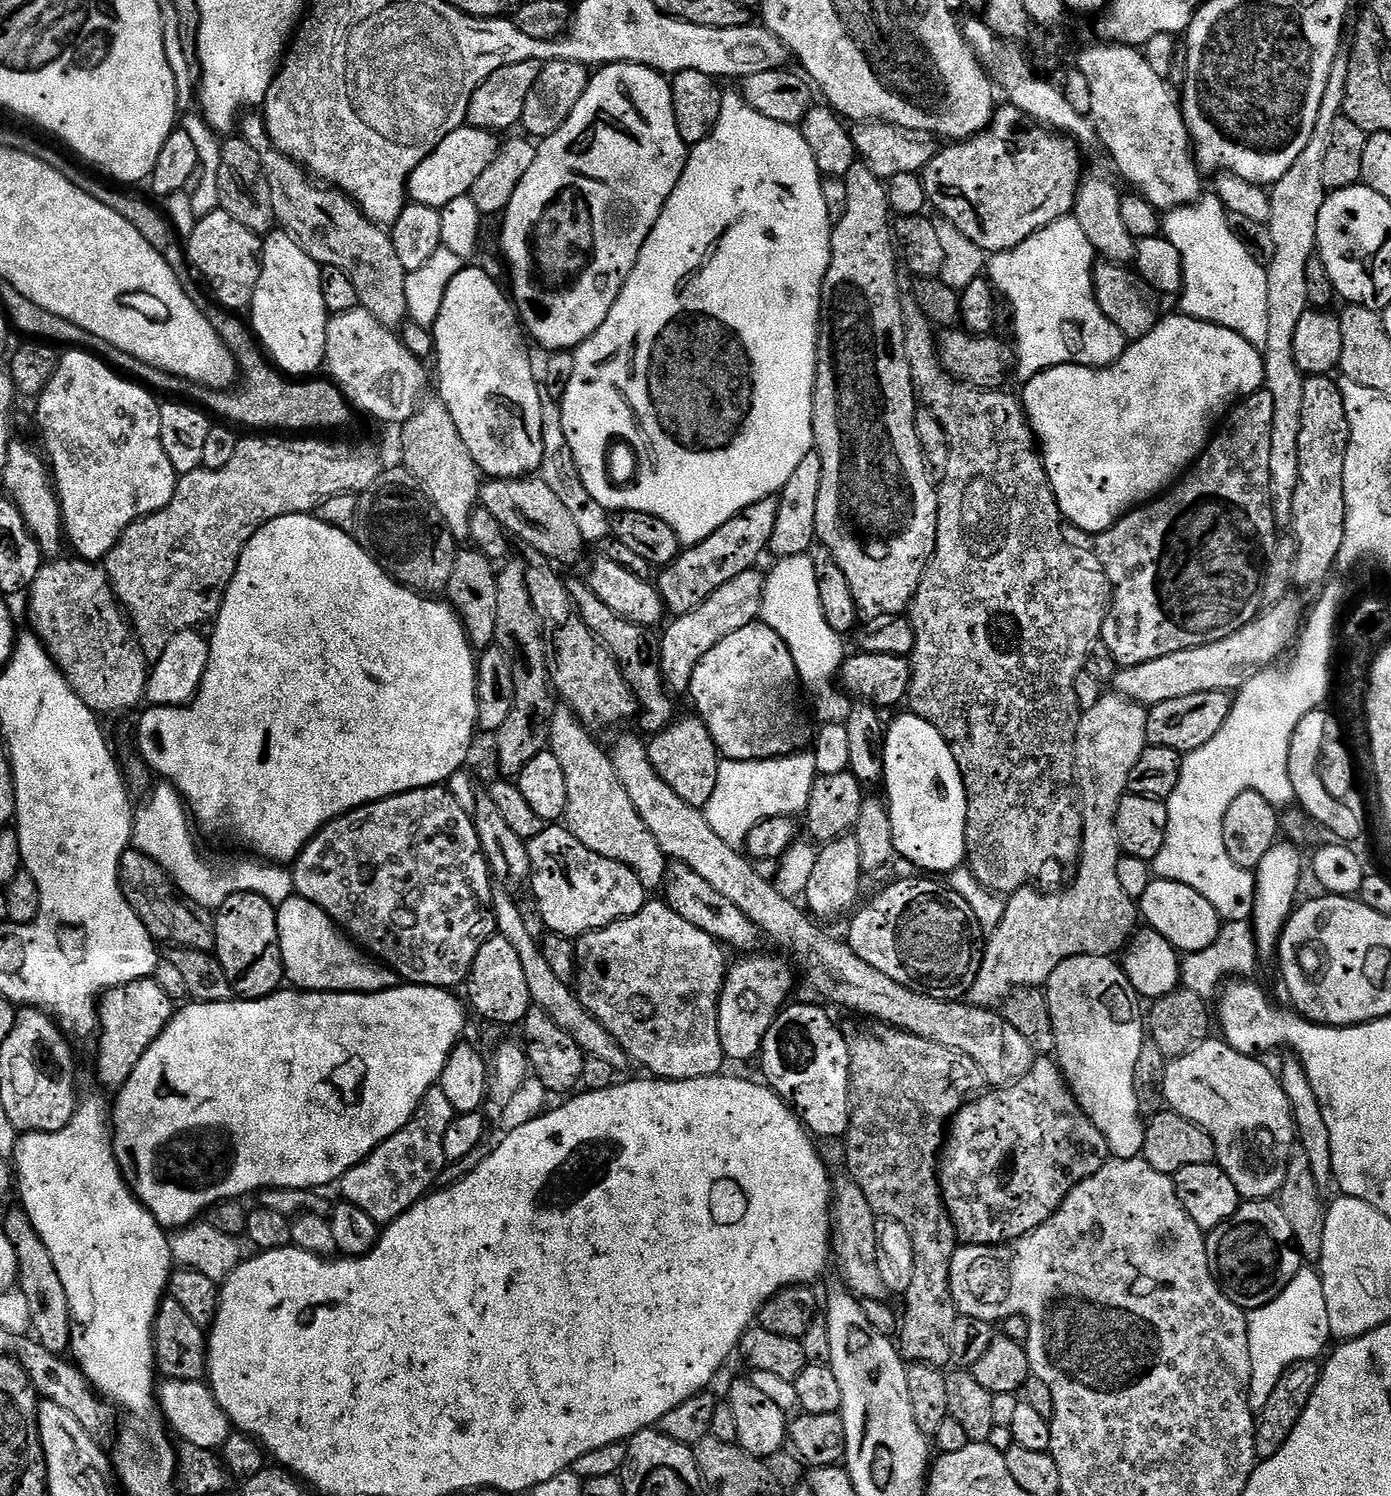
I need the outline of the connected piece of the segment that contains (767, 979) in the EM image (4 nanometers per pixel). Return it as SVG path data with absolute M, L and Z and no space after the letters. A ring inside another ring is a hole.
M748 954L736 965L727 969L720 995L718 1006L718 1034L722 1038L722 1050L729 1061L752 1060L755 1061L760 1054L760 1047L770 1030L770 1026L776 1021L778 1013L783 1012L789 1003L788 995L792 992L792 972L784 960L776 956L756 956Z

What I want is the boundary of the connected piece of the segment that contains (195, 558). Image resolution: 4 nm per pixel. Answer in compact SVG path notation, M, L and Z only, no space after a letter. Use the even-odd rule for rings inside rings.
M252 434L247 438L241 439L238 450L234 450L234 458L226 466L222 466L222 470L210 470L201 467L196 472L185 472L176 481L176 489L174 490L174 498L170 498L170 502L162 510L158 510L149 516L143 516L140 520L136 520L122 534L122 538L118 538L118 542L109 550L107 556L102 561L102 567L108 573L108 579L112 582L112 591L115 592L117 600L120 601L120 607L126 613L127 619L130 621L130 627L136 633L136 641L140 643L140 649L144 651L144 656L149 662L154 662L158 658L162 658L162 650L166 650L166 646L170 643L170 638L174 638L174 634L178 634L187 628L199 629L200 624L215 621L216 615L220 613L220 607L224 601L226 590L230 586L230 582L236 573L236 567L240 561L240 555L244 553L245 546L250 542L250 538L254 538L254 534L258 534L258 530L262 530L262 526L266 526L274 518L282 518L283 516L303 516L305 514L315 513L317 506L326 498L337 496L338 494L346 494L351 492L359 494L365 492L370 486L374 486L374 482L380 476L382 465L380 465L380 452L372 444L351 444L348 440L312 440L316 438L281 438L279 435L272 434L269 440L259 440L259 435Z

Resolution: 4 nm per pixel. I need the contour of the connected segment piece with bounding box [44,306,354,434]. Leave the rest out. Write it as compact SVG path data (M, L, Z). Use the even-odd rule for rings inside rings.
M219 306L209 307L207 314L208 321L211 322L224 345L236 358L242 383L235 390L193 386L187 380L180 379L179 376L171 376L169 372L158 370L146 362L118 350L118 346L110 346L110 342L74 326L74 322L66 322L62 318L58 318L58 314L50 314L50 310L44 310L44 342L53 346L68 344L64 346L91 352L92 355L104 361L109 368L139 382L153 393L169 392L167 394L169 397L179 398L184 402L191 401L191 403L207 410L213 417L220 416L216 418L229 425L239 426L241 429L243 429L242 427L252 428L248 430L272 428L268 430L279 430L284 434L312 434L315 433L312 432L315 428L344 428L351 422L352 416L354 417L354 409L331 379L308 378L301 382L299 379L289 378L285 373L273 367L269 357L262 351L251 327L245 321L243 324L236 317L239 315ZM276 428L281 428L281 430Z

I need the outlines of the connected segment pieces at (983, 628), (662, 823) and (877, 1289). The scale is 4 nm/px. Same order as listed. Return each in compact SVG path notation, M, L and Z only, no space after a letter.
M915 299L904 300L904 329L906 330L906 358L910 358L910 374L916 387L919 403L933 412L934 418L945 430L949 446L949 466L938 484L938 534L936 549L924 571L922 582L910 605L912 629L916 635L912 661L912 681L906 697L907 707L916 716L926 718L950 746L954 762L962 774L962 782L968 799L966 818L966 867L984 888L997 894L1011 894L1020 888L1035 885L1044 876L1051 864L1057 864L1068 874L1075 873L1080 863L1080 851L1084 841L1085 813L1078 799L1076 778L1076 735L1080 725L1078 694L1074 694L1074 678L1084 671L1086 658L1092 647L1100 640L1100 631L1112 606L1112 583L1104 572L1102 562L1098 562L1095 552L1070 546L1064 536L1064 524L1056 495L1046 472L1044 458L1040 455L1038 441L1028 425L1024 405L1008 393L1008 390L975 388L954 379L940 360L938 336L931 320L924 317L924 311L916 305Z
M636 736L618 737L616 745L610 748L610 755L618 782L626 786L626 794L630 794L634 810L638 810L642 822L646 822L646 830L654 834L654 842L658 842L669 861L690 866L690 870L710 882L722 898L730 898L765 937L777 940L786 948L808 971L809 982L829 1000L829 1005L862 1012L873 1016L876 1019L873 1021L881 1025L901 1028L903 1032L946 1046L952 1052L966 1054L982 1070L985 1081L993 1089L1010 1086L1031 1070L1032 1063L1038 1059L1037 1053L999 1011L978 1008L971 1002L930 998L906 986L898 986L894 978L886 978L886 974L862 962L843 939L835 940L830 933L823 932L820 929L823 927L797 901L782 898L775 883L769 877L767 880L741 849L731 848L714 834L701 809L682 802L682 798L658 778L658 770L654 770L650 762L647 743Z
M850 1178L837 1179L834 1184L832 1201L832 1230L834 1233L834 1260L844 1271L844 1280L857 1297L879 1300L885 1295L882 1279L876 1265L875 1246L878 1217L866 1202L862 1190Z

